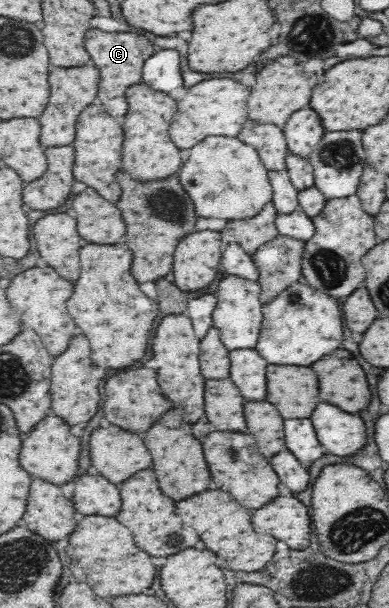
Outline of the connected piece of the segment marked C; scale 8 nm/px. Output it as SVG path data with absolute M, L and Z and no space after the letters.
M91 28L85 38L85 48L95 67L101 70L101 82L99 82L99 100L103 102L105 110L111 116L125 116L127 112L127 102L125 102L125 90L133 84L142 82L143 64L149 56L153 55L153 46L151 42L143 35L127 34L109 34L101 32L97 28Z

